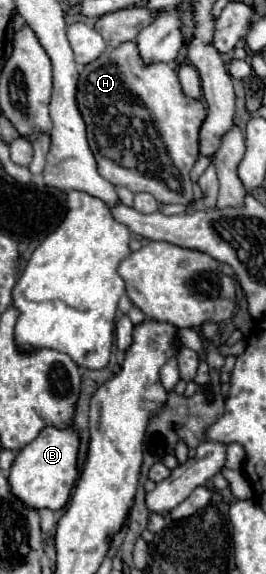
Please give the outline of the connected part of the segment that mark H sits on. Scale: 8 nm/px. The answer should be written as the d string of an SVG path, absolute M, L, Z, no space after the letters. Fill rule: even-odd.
M135 42L107 50L97 60L89 62L77 82L77 106L87 126L89 148L97 160L99 174L115 186L125 186L131 192L149 192L161 204L187 204L193 200L189 172L199 158L199 128L207 116L203 102L189 102L177 86L177 74L163 62L145 62Z

